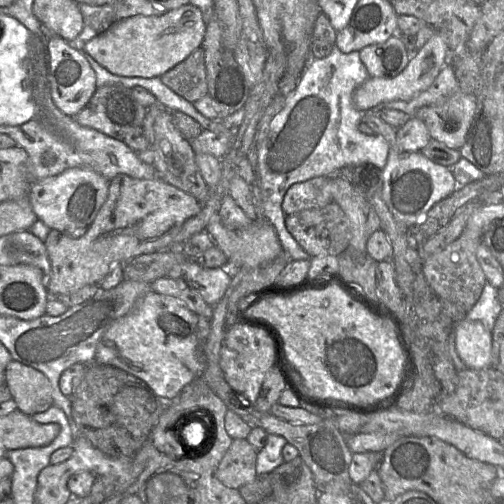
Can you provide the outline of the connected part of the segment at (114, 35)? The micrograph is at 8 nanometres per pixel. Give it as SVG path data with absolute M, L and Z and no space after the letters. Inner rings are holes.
M188 3L160 16L136 15L92 38L83 51L110 73L123 77L160 77L202 46L206 24L201 10Z

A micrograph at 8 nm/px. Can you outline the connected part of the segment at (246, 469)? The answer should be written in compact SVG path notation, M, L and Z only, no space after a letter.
M233 439L217 468L217 478L226 486L239 489L253 482L257 451L247 439Z

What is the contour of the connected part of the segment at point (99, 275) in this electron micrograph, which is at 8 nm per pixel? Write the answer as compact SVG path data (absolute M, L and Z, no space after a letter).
M125 174L117 175L110 180L107 199L82 236L74 238L64 232L52 229L45 239L44 245L51 263L47 284L50 298L70 293L86 285L98 285L115 264L124 264L141 254L172 249L174 237L183 223L199 212L200 202L198 200L159 177L136 179Z

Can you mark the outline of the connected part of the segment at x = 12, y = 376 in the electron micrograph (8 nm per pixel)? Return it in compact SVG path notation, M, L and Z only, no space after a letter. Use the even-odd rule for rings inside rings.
M15 360L10 361L5 369L5 384L12 399L17 404L17 410L29 416L46 411L53 405L51 384L41 372L25 366Z

